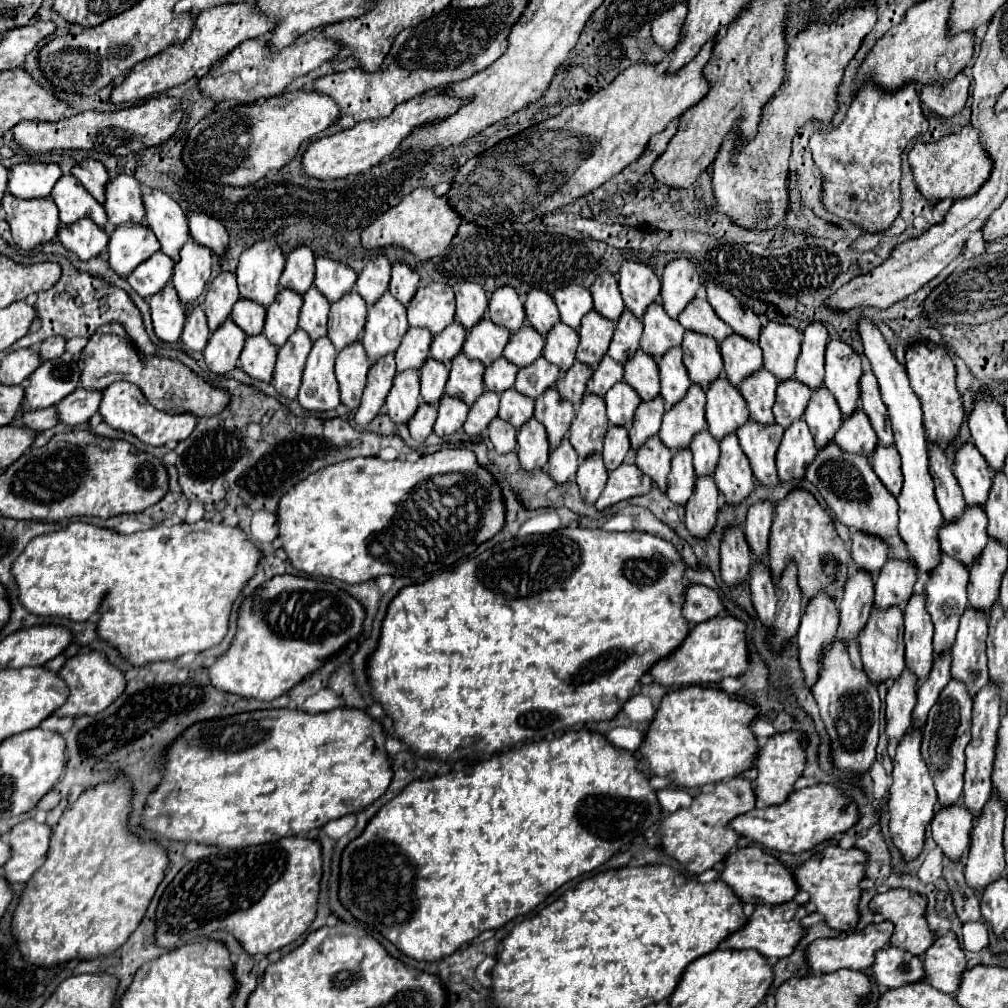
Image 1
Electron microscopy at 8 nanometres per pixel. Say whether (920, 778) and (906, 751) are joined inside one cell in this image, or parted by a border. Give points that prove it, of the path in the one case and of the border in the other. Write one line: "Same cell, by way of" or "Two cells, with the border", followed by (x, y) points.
Same cell, by way of (914, 766)

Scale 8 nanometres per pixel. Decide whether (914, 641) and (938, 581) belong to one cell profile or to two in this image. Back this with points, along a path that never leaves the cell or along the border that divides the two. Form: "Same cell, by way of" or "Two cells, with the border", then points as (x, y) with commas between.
Two cells, with the border (924, 593), (924, 595), (926, 595), (926, 609), (927, 612), (929, 612), (929, 614), (931, 615), (931, 620), (933, 621), (934, 626), (934, 655)

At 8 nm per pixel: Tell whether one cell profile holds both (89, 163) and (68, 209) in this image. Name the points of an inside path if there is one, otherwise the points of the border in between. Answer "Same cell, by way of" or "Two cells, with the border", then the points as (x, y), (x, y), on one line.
Two cells, with the border (70, 173), (83, 184), (84, 189), (87, 189), (87, 192), (99, 204), (103, 205)

